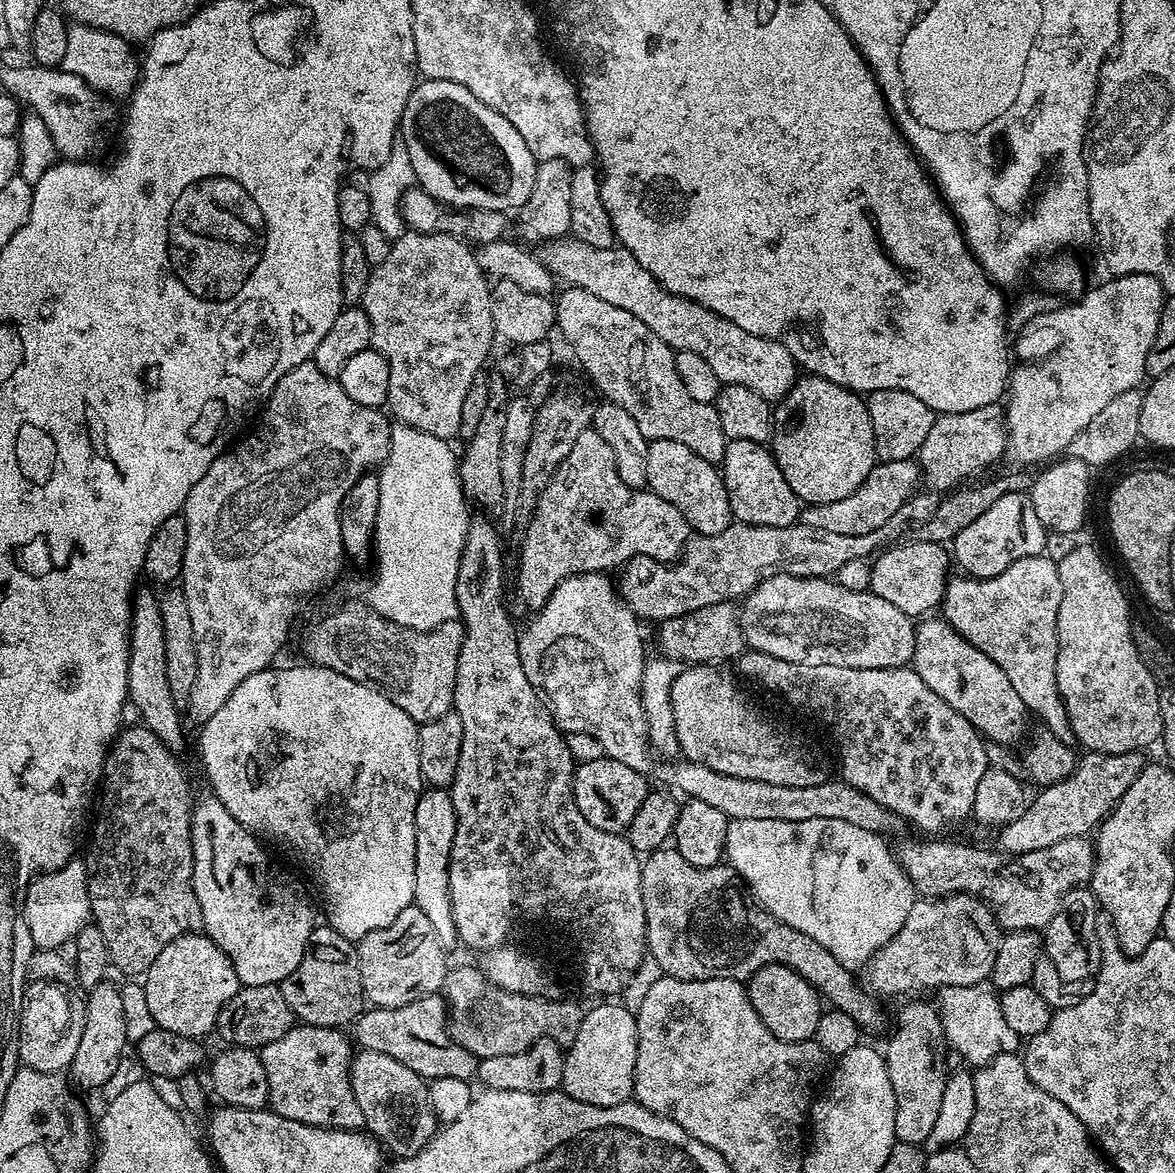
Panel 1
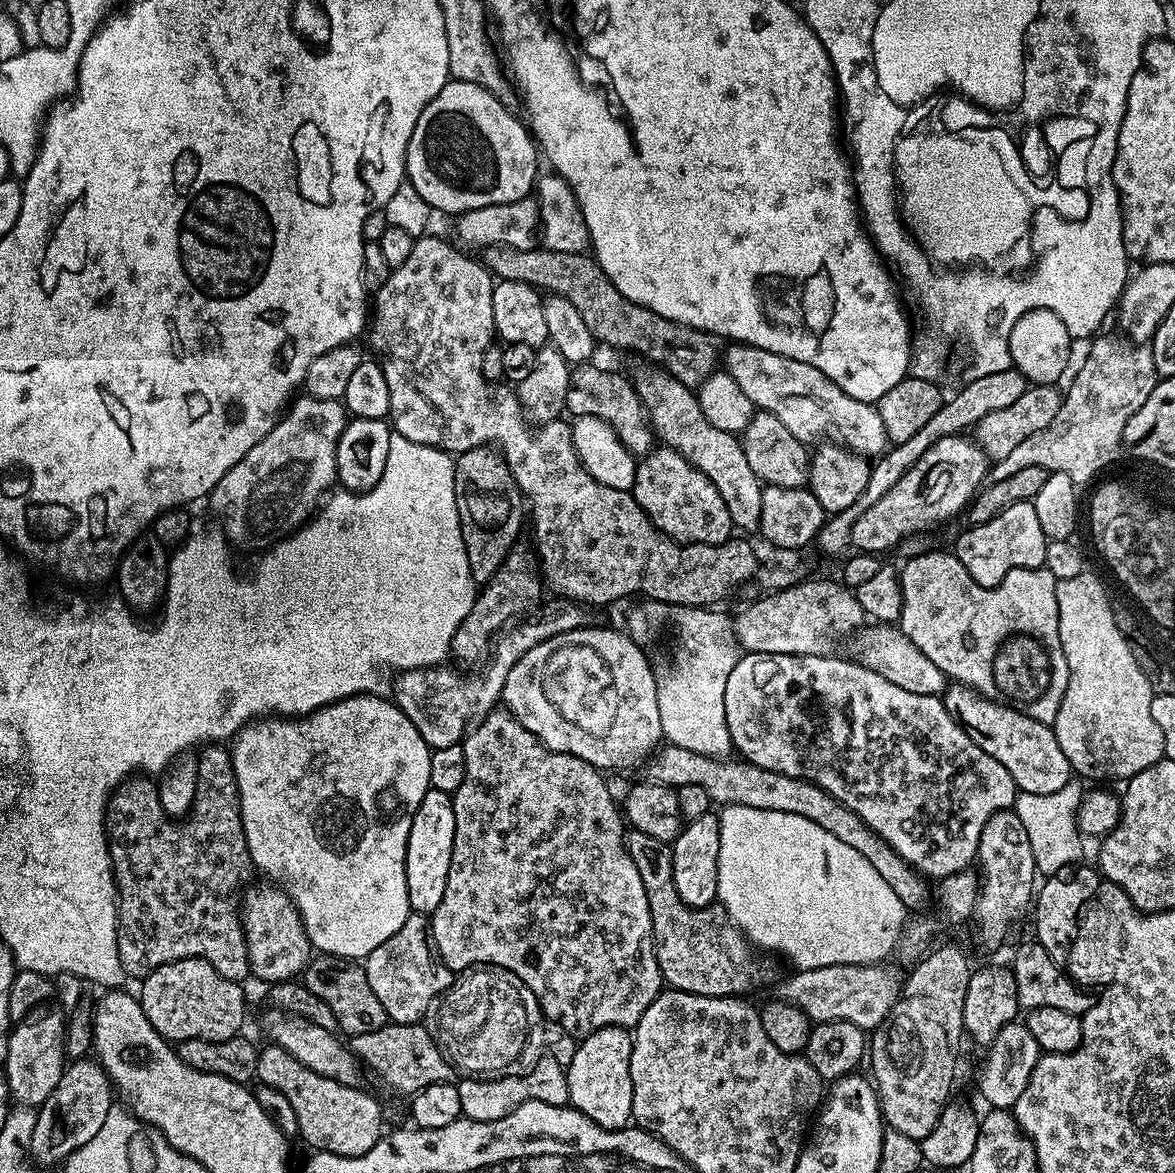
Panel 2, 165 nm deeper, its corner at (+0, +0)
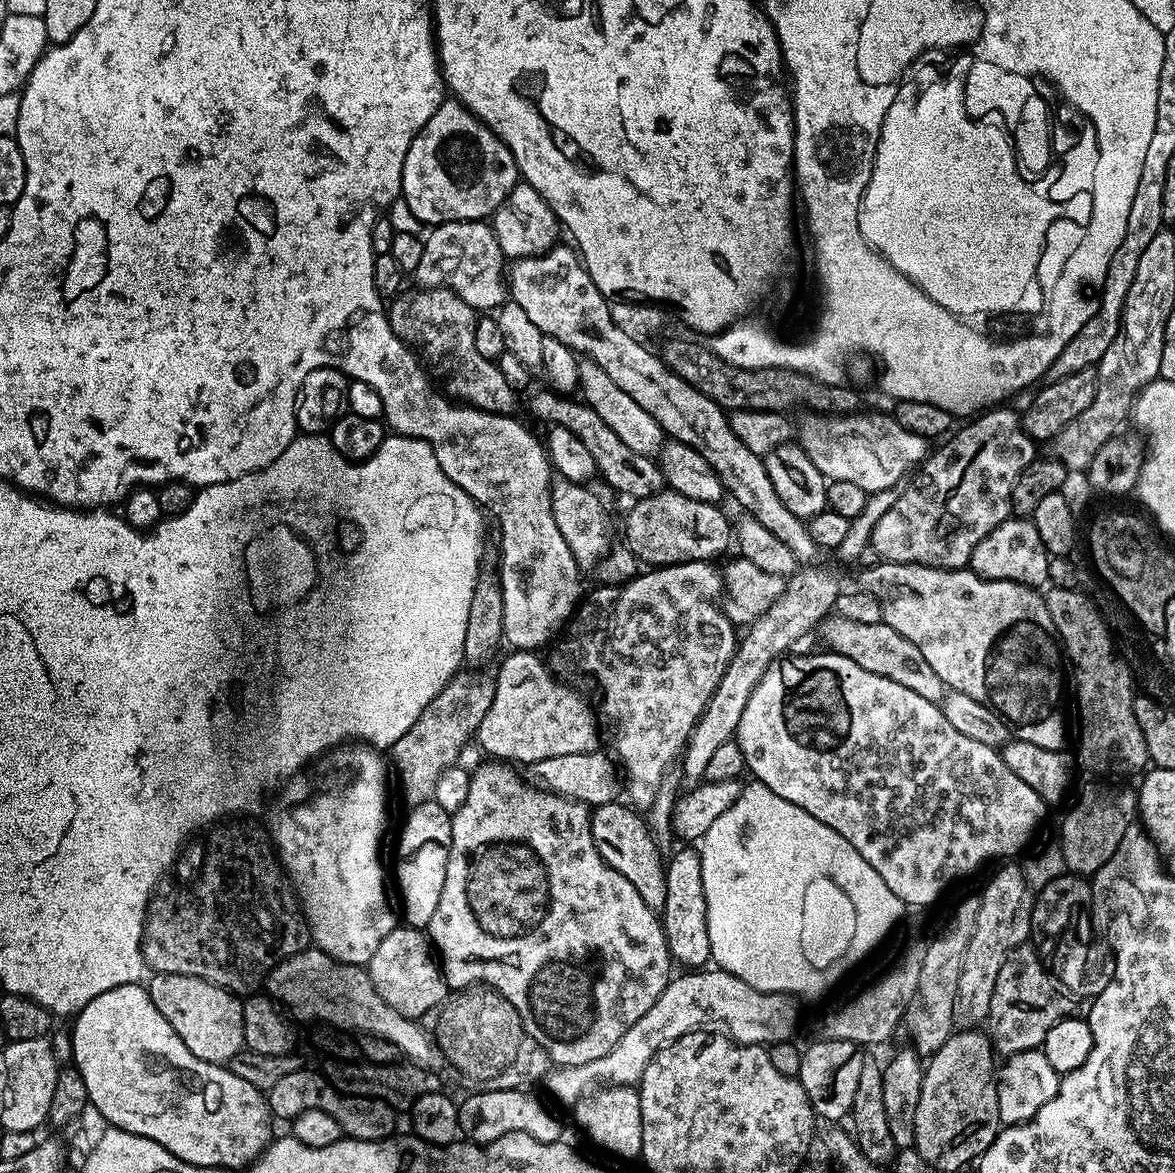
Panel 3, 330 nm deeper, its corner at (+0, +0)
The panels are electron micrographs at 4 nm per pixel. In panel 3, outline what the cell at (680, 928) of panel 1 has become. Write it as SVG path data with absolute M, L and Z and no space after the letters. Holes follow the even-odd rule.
M620 803L598 804L591 809L594 844L605 862L630 881L638 894L642 894L642 902L646 902L646 906L654 910L663 909L666 902L665 857L660 857L660 848L647 822L627 803Z

